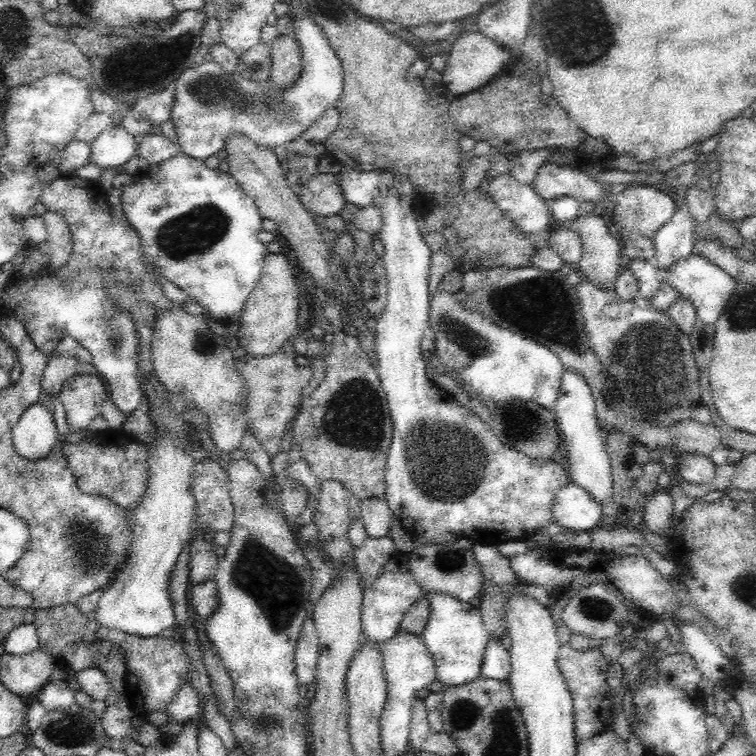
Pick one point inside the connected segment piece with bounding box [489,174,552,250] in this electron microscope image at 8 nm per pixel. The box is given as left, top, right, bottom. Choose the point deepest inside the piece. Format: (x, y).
(528, 210)

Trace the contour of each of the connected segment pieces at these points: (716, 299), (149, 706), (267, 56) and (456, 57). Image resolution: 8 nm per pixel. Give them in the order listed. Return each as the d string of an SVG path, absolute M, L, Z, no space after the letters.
M691 253L682 263L675 264L663 271L663 282L671 284L676 290L679 290L680 295L692 302L696 307L697 318L704 324L715 324L720 318L730 294L739 283L724 269L716 266L716 263L694 253Z
M133 635L124 636L124 641L118 642L125 650L125 682L123 697L130 702L130 706L135 711L165 711L170 701L176 697L182 686L190 684L190 663L188 662L188 654L185 650L185 642L180 639L174 640L171 636L163 638L162 636L139 637Z
M260 41L252 48L238 56L238 72L243 78L254 80L259 84L270 81L271 45Z
M462 32L460 38L454 42L452 50L448 54L448 62L444 71L441 72L441 82L452 94L464 95L469 91L480 89L496 79L502 70L513 60L512 53L503 46L500 46L495 40L488 38L480 32Z

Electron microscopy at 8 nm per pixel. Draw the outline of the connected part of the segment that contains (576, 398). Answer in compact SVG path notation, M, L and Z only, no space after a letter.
M566 371L562 377L559 397L552 409L555 412L560 434L562 434L562 446L566 446L566 452L563 454L570 463L569 479L587 490L601 504L613 494L613 476L611 473L612 463L605 445L608 431L602 428L602 424L597 420L594 406L592 389L586 383L586 379L580 374L576 374L576 371Z

